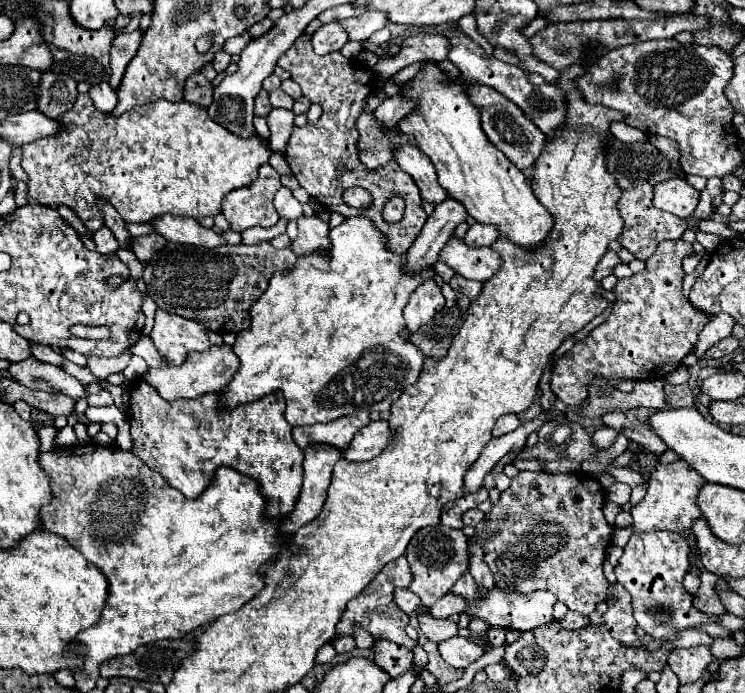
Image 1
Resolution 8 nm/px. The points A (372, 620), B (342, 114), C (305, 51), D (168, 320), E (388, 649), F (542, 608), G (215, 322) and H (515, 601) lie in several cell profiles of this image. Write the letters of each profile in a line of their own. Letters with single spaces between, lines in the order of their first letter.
A
B C
D
E
F H
G

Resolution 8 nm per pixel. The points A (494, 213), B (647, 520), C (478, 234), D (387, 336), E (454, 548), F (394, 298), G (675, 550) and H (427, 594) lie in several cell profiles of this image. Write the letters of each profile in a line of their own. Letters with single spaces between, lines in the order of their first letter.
A
B
C
D F
E H
G

